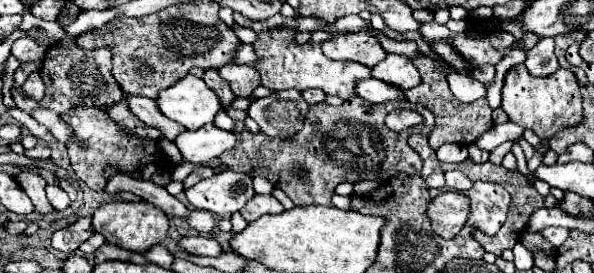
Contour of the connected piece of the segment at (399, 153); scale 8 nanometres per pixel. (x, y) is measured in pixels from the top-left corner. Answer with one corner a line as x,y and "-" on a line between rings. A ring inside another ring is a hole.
351,97
343,101
339,107
331,107
327,103
315,103
309,105
309,113
303,121
303,129
291,137
267,137
263,133
251,135
243,123
235,125
235,133
241,133
241,143
237,149
231,149
229,153
221,153
221,161
229,165
233,171
247,173
251,177
263,175
269,179
275,187
283,189
295,206
322,205
331,207
333,189
343,183
357,183
363,179
391,179
399,171
405,171
409,175
415,175
423,169
423,159
413,151
407,143
411,133
429,135
429,131
435,127
433,113
421,105
413,105
405,99
401,101
389,101
389,103
369,103
361,97
-
395,109
413,109
423,117
423,123
395,133
387,129
385,117
-
313,123
321,123
319,131
313,131

